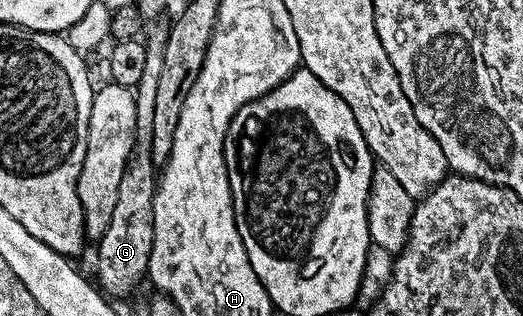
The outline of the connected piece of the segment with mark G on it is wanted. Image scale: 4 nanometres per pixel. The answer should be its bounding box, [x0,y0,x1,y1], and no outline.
[97,17,171,298]

